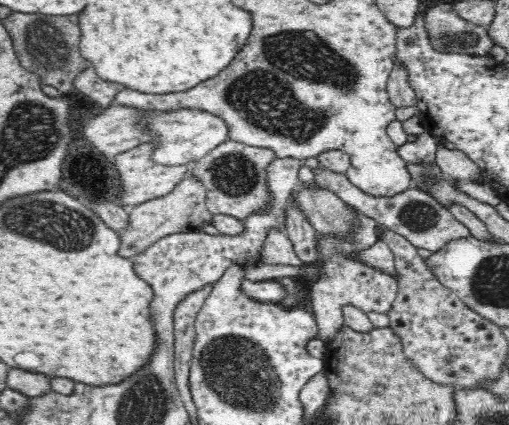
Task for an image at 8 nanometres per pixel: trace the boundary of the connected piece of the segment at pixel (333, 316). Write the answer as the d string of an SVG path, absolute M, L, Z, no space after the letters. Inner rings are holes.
M292 197L285 222L285 234L292 243L293 251L301 260L302 265L313 265L318 262L320 264L319 279L308 284L310 289L308 304L311 305L317 326L319 326L319 338L324 342L329 341L335 335L337 328L344 323L342 308L345 305L354 306L364 312L386 313L395 301L398 292L395 276L389 275L377 267L369 266L357 258L359 253L371 249L377 243L376 227L378 223L353 207L351 210L355 214L355 223L344 236L317 233L305 216L295 208Z

